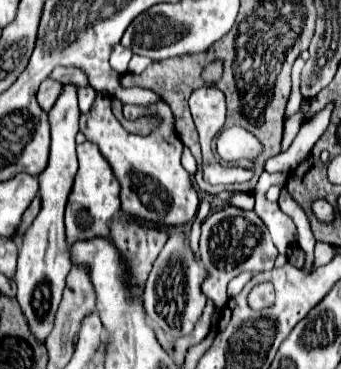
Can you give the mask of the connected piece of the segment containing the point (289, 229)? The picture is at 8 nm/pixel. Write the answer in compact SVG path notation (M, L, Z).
M254 191L256 195L256 215L264 221L264 225L268 227L274 245L278 247L280 253L286 253L286 247L296 243L296 227L294 221L280 211L278 203L270 203L264 199L264 193L260 195L258 191Z

